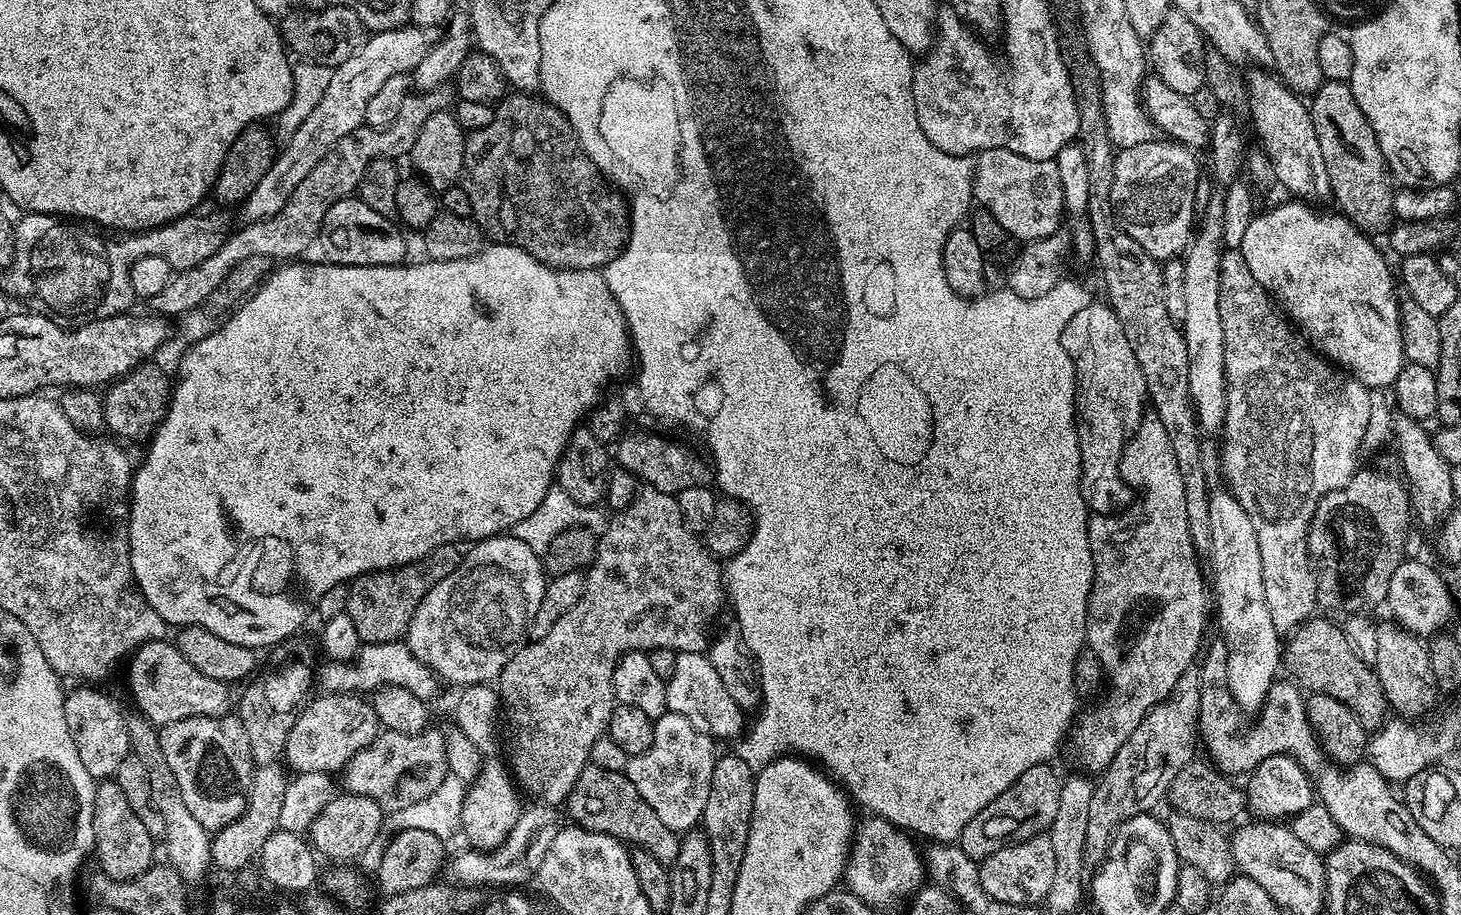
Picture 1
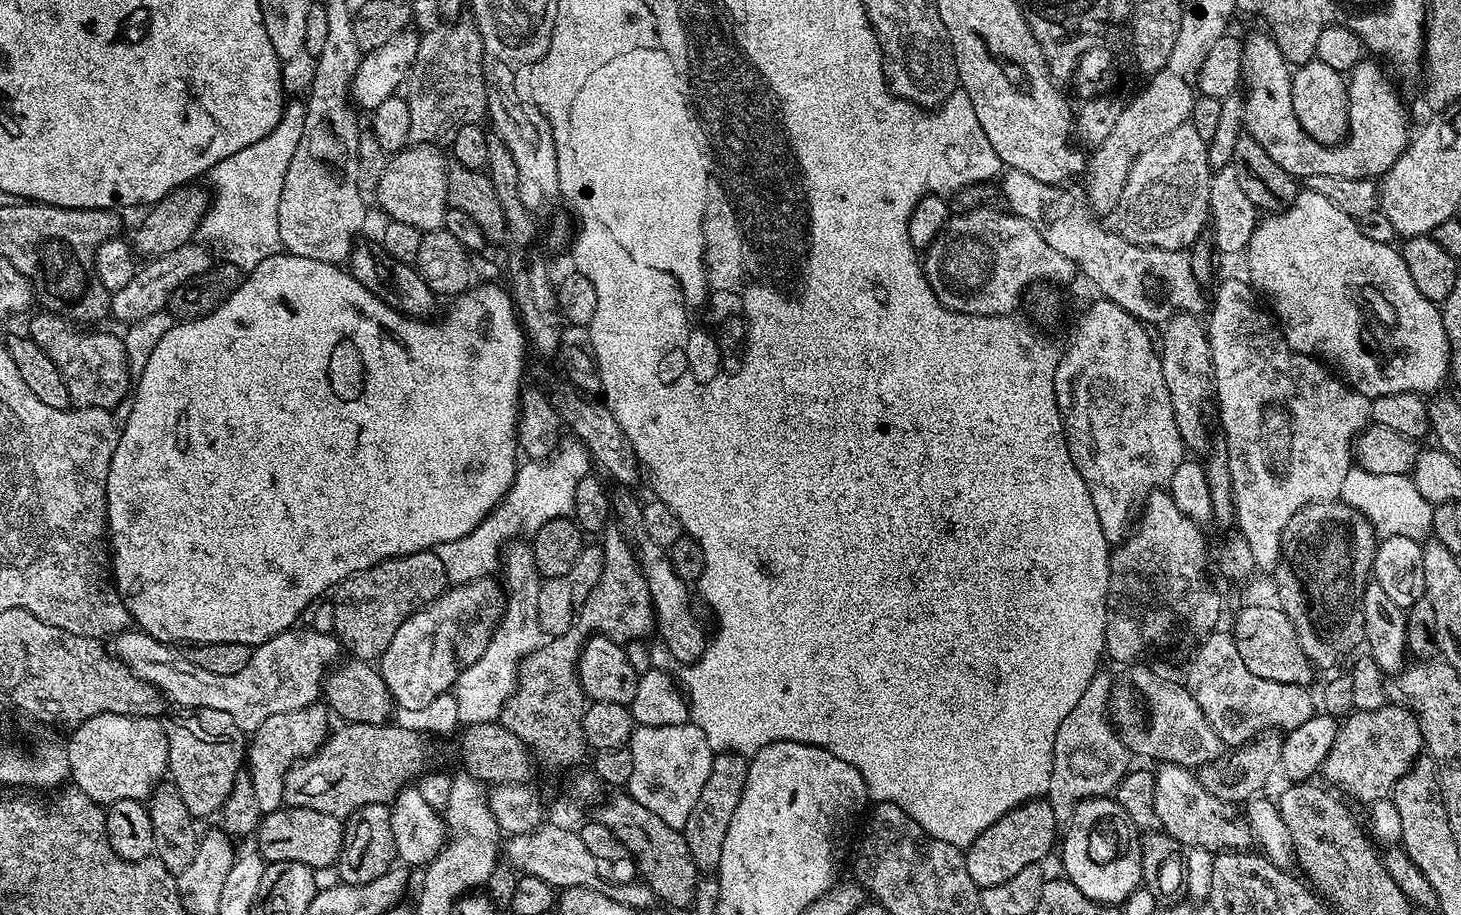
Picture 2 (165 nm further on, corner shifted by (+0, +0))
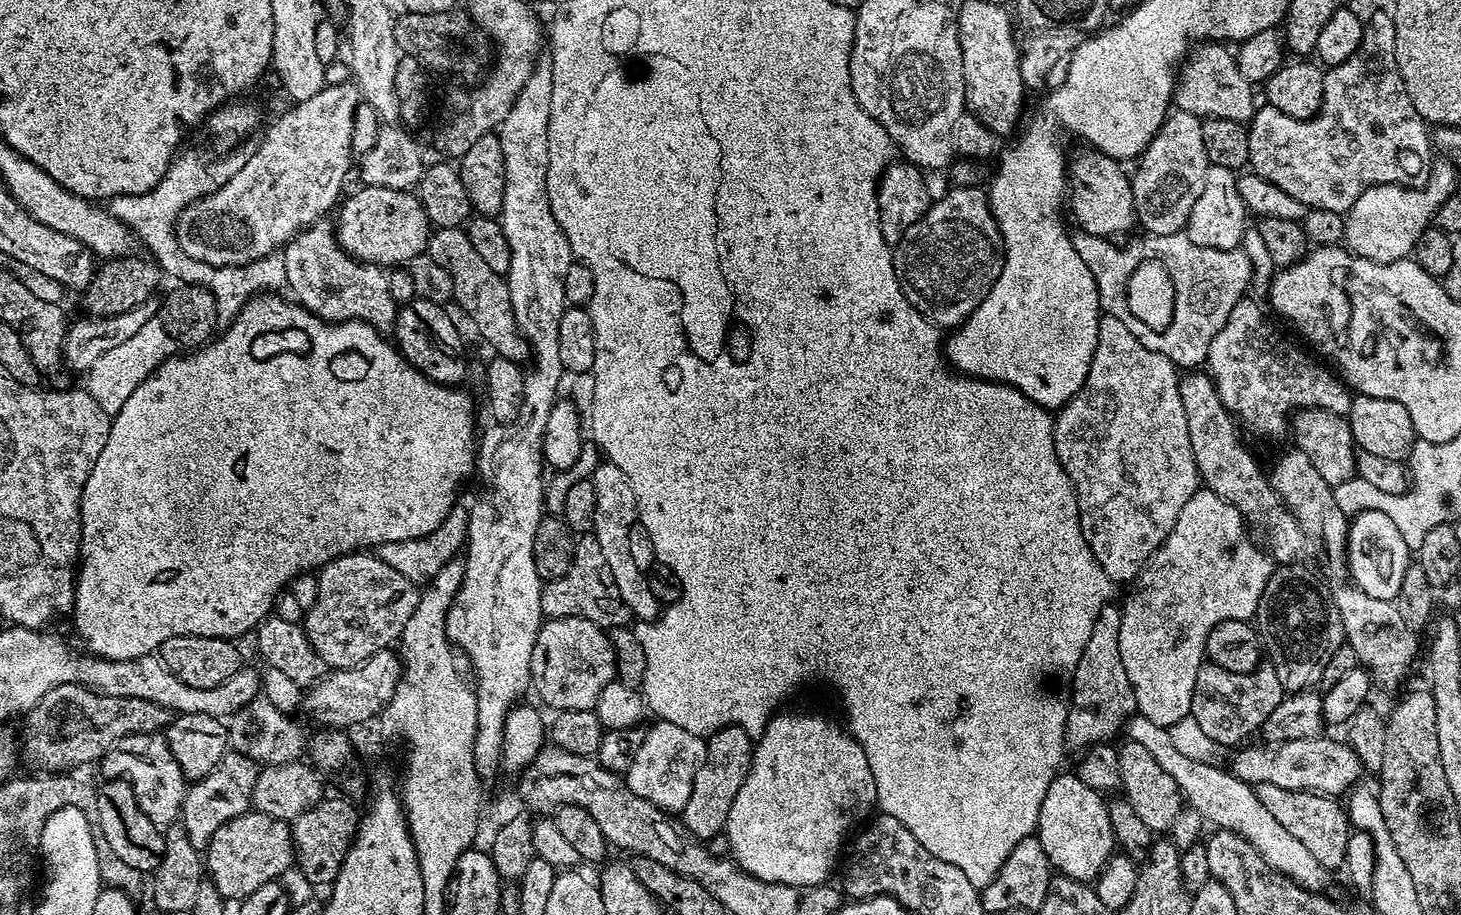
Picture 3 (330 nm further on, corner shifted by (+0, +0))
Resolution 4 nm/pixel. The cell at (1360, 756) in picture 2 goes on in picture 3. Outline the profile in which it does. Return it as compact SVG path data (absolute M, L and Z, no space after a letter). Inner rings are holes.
M1328 734L1314 738L1298 738L1297 740L1281 740L1279 742L1259 742L1253 748L1244 746L1233 758L1230 770L1239 780L1250 785L1269 784L1282 786L1282 790L1298 790L1299 792L1319 792L1322 796L1340 798L1349 790L1357 787L1356 779L1362 776L1360 756L1343 739L1331 740Z

